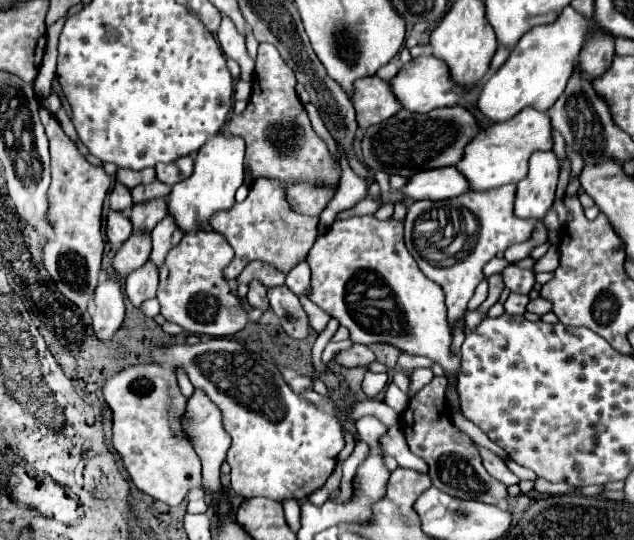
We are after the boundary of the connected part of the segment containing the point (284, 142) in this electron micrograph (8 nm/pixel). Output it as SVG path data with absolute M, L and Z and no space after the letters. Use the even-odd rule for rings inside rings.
M259 44L259 54L253 72L253 94L241 116L233 116L229 132L245 138L247 154L245 166L253 178L271 176L285 182L301 180L287 188L287 202L293 212L319 216L327 202L333 198L333 186L339 184L341 168L335 164L325 142L313 132L307 112L295 92L295 76L285 60L279 56L273 44ZM315 180L323 180L323 188L311 186Z

